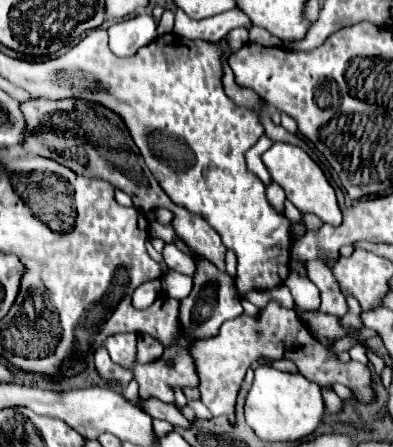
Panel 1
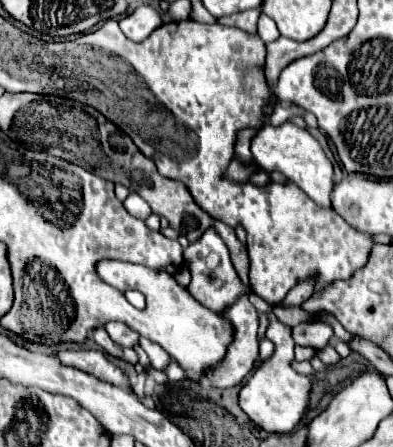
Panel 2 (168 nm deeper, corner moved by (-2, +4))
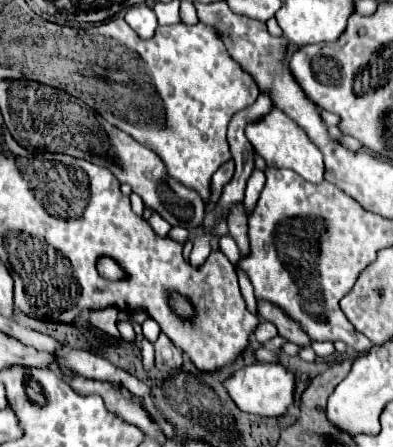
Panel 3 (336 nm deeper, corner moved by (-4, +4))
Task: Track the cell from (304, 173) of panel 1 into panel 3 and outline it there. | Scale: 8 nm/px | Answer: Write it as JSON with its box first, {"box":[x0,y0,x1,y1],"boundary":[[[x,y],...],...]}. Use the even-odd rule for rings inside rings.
{"box":[245,108,323,184],"boundary":[[[273,108],[259,122],[249,124],[245,128],[245,134],[247,134],[249,142],[253,144],[255,152],[267,162],[269,168],[289,168],[289,170],[297,172],[299,176],[303,176],[305,180],[309,180],[313,184],[323,182],[323,156],[321,156],[321,150],[309,140],[305,130],[297,122],[293,122],[285,112],[281,112],[279,108]]]}

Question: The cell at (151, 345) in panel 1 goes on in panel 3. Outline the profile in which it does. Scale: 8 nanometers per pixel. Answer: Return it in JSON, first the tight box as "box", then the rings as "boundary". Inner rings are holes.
{"box":[91,308,121,340],"boundary":[[[105,308],[103,312],[91,312],[91,324],[95,326],[95,328],[99,328],[101,332],[105,332],[105,334],[109,334],[111,338],[115,338],[115,340],[119,340],[121,338],[121,334],[119,334],[119,330],[117,330],[117,320],[115,320],[115,316],[117,316],[117,308]]]}

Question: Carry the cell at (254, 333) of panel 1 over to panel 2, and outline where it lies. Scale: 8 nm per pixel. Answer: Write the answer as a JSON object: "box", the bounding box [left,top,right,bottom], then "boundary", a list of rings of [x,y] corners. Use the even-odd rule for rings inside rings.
{"box":[96,259,233,380],"boundary":[[[111,259],[101,260],[96,270],[104,282],[122,292],[131,288],[145,294],[147,312],[151,310],[151,314],[137,314],[133,318],[133,324],[129,326],[137,330],[141,336],[157,342],[171,358],[179,362],[181,368],[193,374],[193,380],[199,380],[199,376],[209,366],[215,366],[223,360],[225,350],[233,340],[233,326],[223,316],[211,312],[209,308],[193,300],[189,290],[185,286],[179,286],[171,274]]]}

